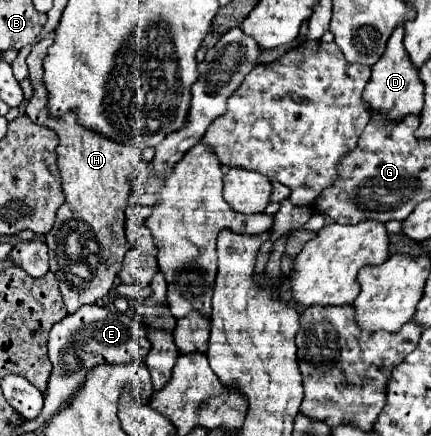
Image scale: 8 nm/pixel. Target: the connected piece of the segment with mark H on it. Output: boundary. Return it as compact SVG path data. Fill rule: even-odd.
M49 32L49 36L41 38L29 58L27 58L27 64L29 64L29 80L31 80L31 86L33 86L33 96L31 100L27 102L25 106L25 114L35 122L35 124L45 124L49 128L53 128L57 134L59 134L59 146L55 148L57 152L57 166L59 166L59 172L61 172L61 178L63 178L63 194L65 194L65 204L59 208L57 212L57 218L55 218L55 224L51 228L51 232L47 232L45 236L45 242L49 246L49 266L51 266L51 272L57 276L59 280L59 288L61 288L61 296L63 296L63 302L69 310L69 314L77 312L83 304L95 304L99 298L103 298L113 282L115 282L115 276L121 268L121 262L127 254L127 250L131 248L127 238L125 238L125 210L127 210L127 202L129 202L129 196L133 192L133 188L137 186L137 182L133 178L137 178L139 174L147 174L147 166L143 166L143 160L141 160L141 148L139 146L129 146L129 144L119 144L107 136L99 136L99 132L93 132L85 126L81 126L77 122L77 114L71 110L63 116L51 116L49 114L49 92L45 88L45 82L43 82L43 58L47 56L47 50L49 46L55 42L55 32ZM85 260L89 266L91 266L91 276L79 276L77 268L79 268L79 262Z

